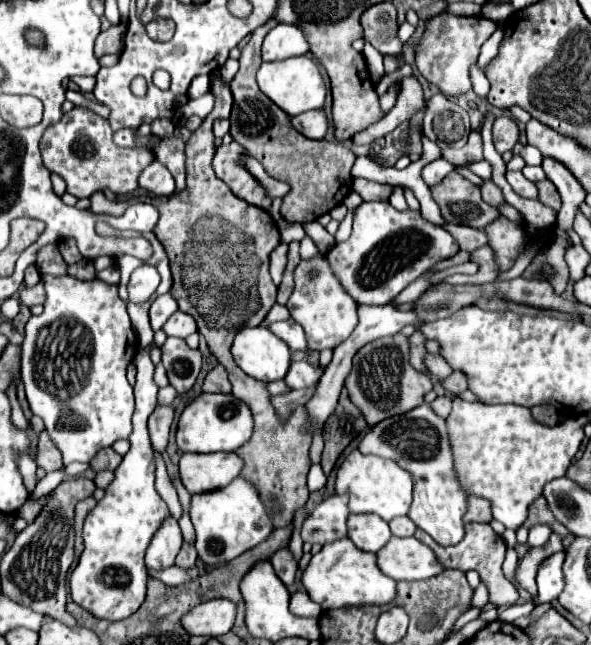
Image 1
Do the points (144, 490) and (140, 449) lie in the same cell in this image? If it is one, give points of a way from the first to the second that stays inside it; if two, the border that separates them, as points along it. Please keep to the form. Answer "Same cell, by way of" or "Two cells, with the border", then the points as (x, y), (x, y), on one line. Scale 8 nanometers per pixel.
Same cell, by way of (137, 469)

